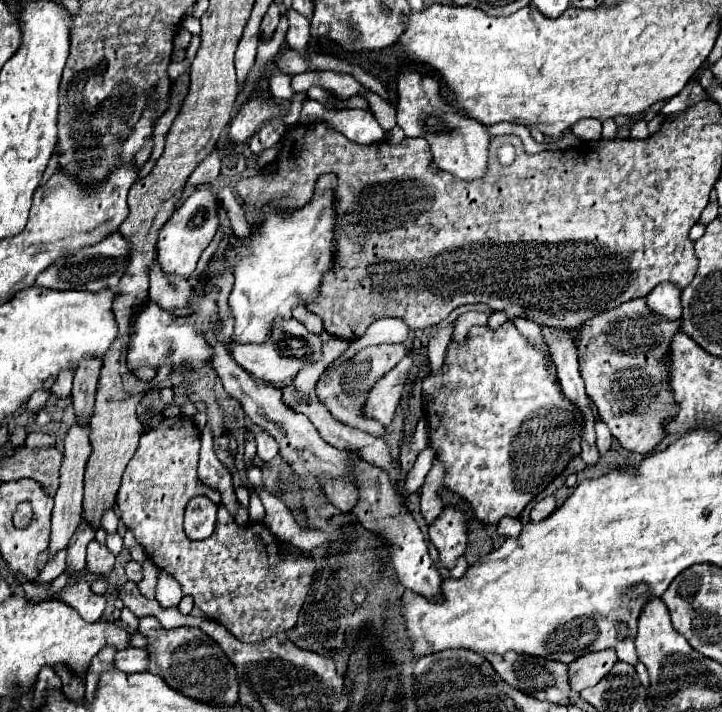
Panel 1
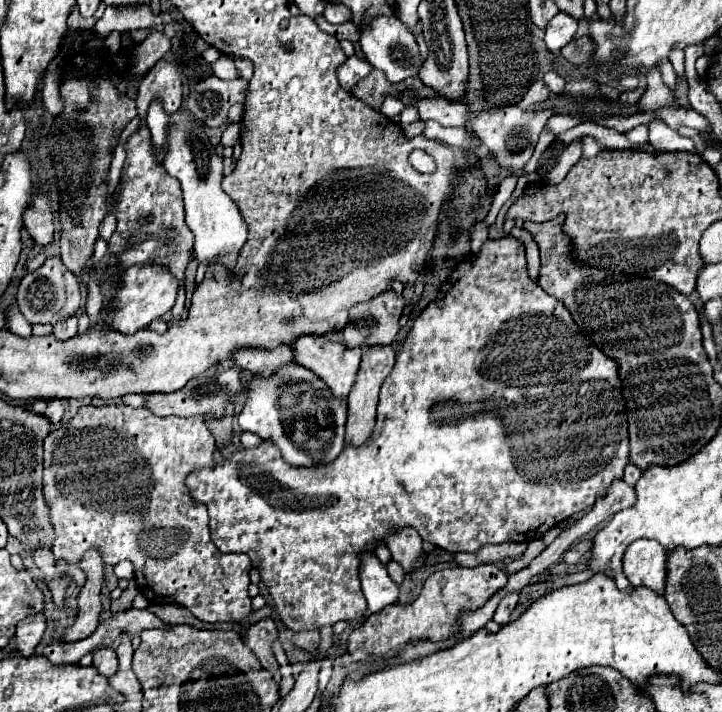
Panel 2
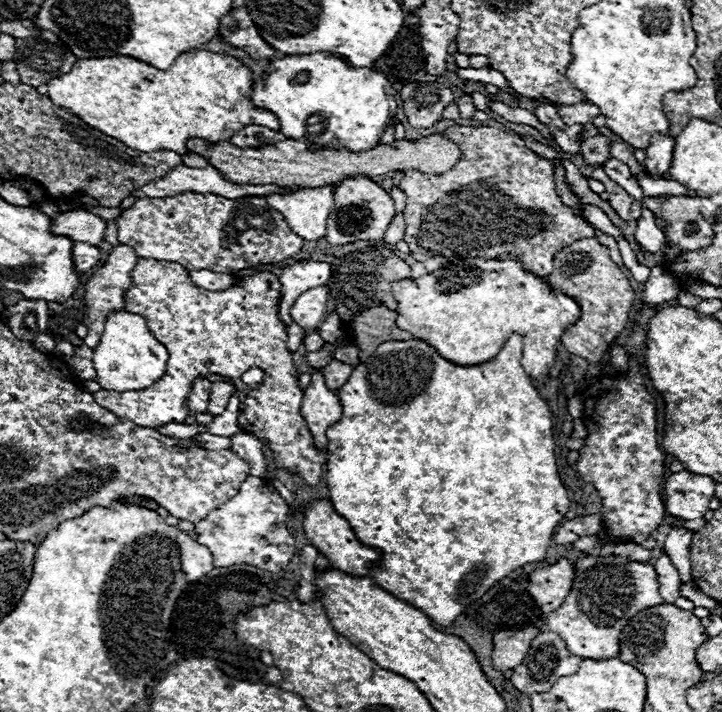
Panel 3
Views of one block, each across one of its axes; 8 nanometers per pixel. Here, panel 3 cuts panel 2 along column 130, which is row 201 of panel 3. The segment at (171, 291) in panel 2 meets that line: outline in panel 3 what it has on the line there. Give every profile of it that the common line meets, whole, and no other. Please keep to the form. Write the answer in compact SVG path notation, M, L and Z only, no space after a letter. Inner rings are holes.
M334 186L300 188L286 194L266 194L266 202L280 210L292 230L304 240L318 240L326 234L326 218L334 206Z

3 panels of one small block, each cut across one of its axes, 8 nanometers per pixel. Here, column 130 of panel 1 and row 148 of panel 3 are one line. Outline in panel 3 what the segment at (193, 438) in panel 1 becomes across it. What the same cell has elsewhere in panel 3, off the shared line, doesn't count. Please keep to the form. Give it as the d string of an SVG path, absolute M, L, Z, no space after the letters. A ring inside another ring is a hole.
M450 126L442 134L459 146L462 151L462 158L456 162L454 168L450 168L448 172L444 172L440 176L424 174L424 172L418 172L418 170L406 170L404 172L404 176L400 180L400 186L402 186L402 190L404 190L406 198L408 198L406 200L406 210L404 210L404 216L406 216L404 240L406 242L414 242L418 246L424 246L432 254L460 254L460 258L476 258L478 256L478 258L512 258L512 260L520 260L520 262L524 262L526 270L538 274L540 278L546 278L554 268L554 256L564 246L568 246L570 242L576 242L580 238L592 238L594 236L594 228L582 218L582 214L576 214L576 210L562 204L562 200L560 200L560 196L556 192L556 178L554 178L552 160L540 158L534 150L530 150L526 146L526 142L518 134L508 134L508 132L504 132L500 128L492 128L492 126Z

